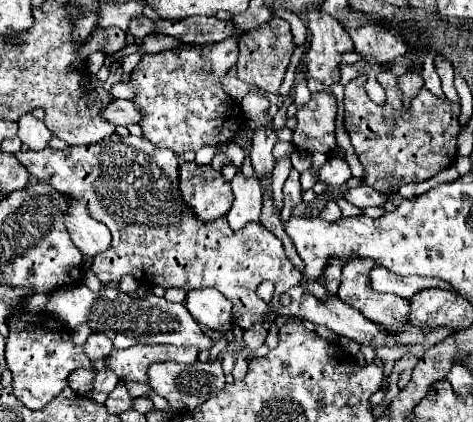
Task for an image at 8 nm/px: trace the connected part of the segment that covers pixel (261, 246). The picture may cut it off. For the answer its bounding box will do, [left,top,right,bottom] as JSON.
[16,134,450,356]

